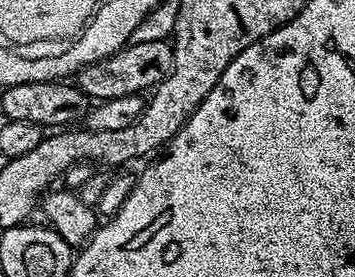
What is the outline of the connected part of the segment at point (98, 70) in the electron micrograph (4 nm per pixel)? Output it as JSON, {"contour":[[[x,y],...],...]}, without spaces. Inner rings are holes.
{"contour":[[[161,39],[137,42],[129,43],[105,59],[80,69],[75,77],[79,89],[92,100],[108,101],[124,95],[142,94],[159,85],[172,70],[174,46],[168,40],[165,42]]]}

